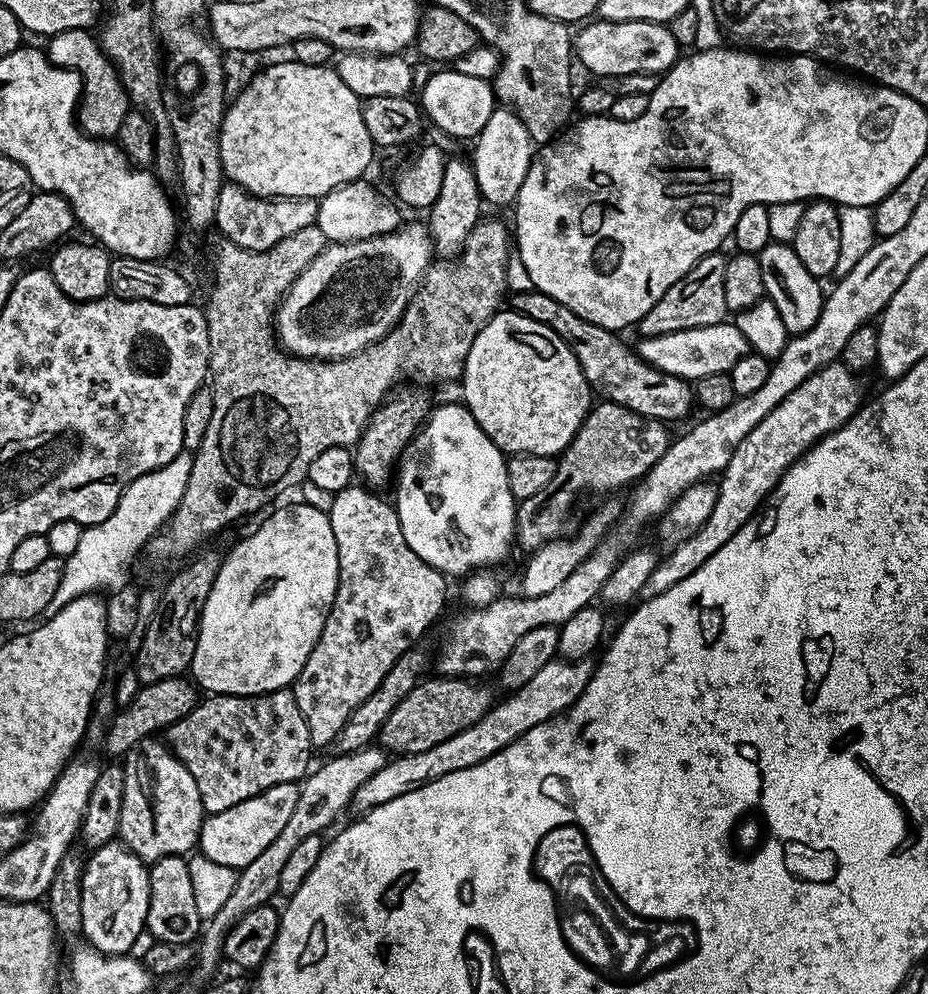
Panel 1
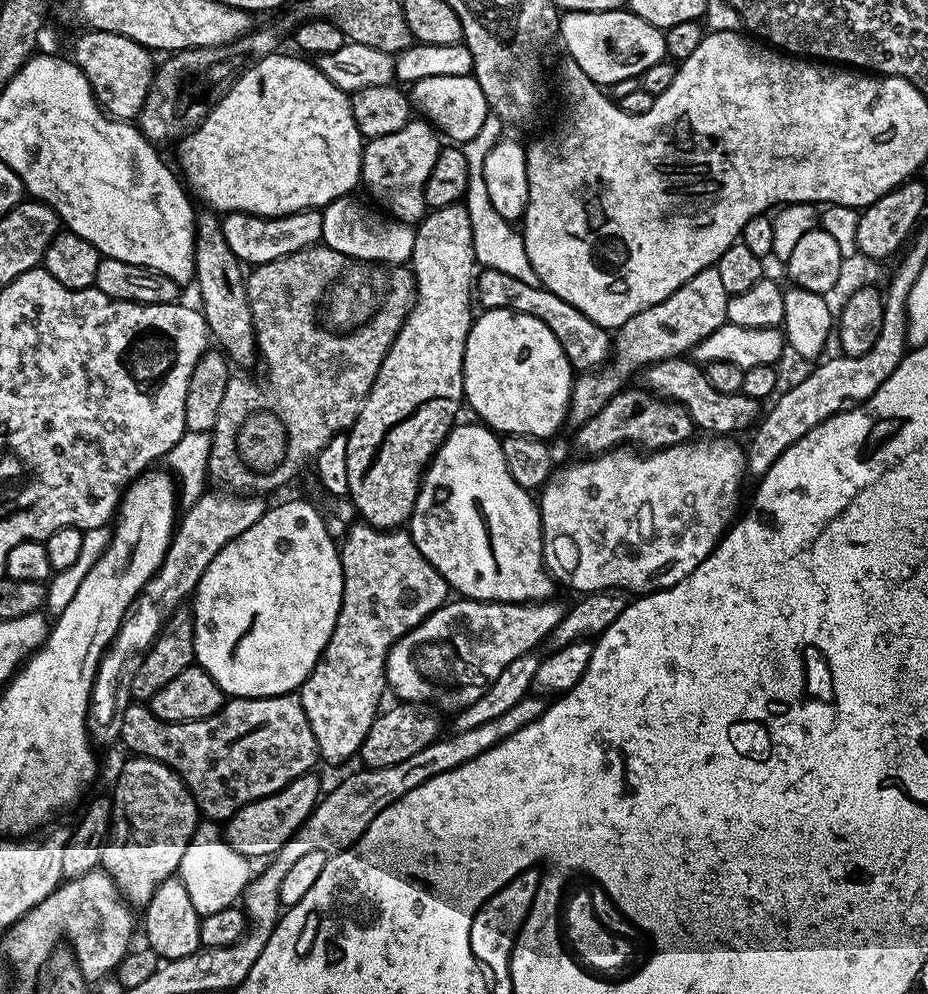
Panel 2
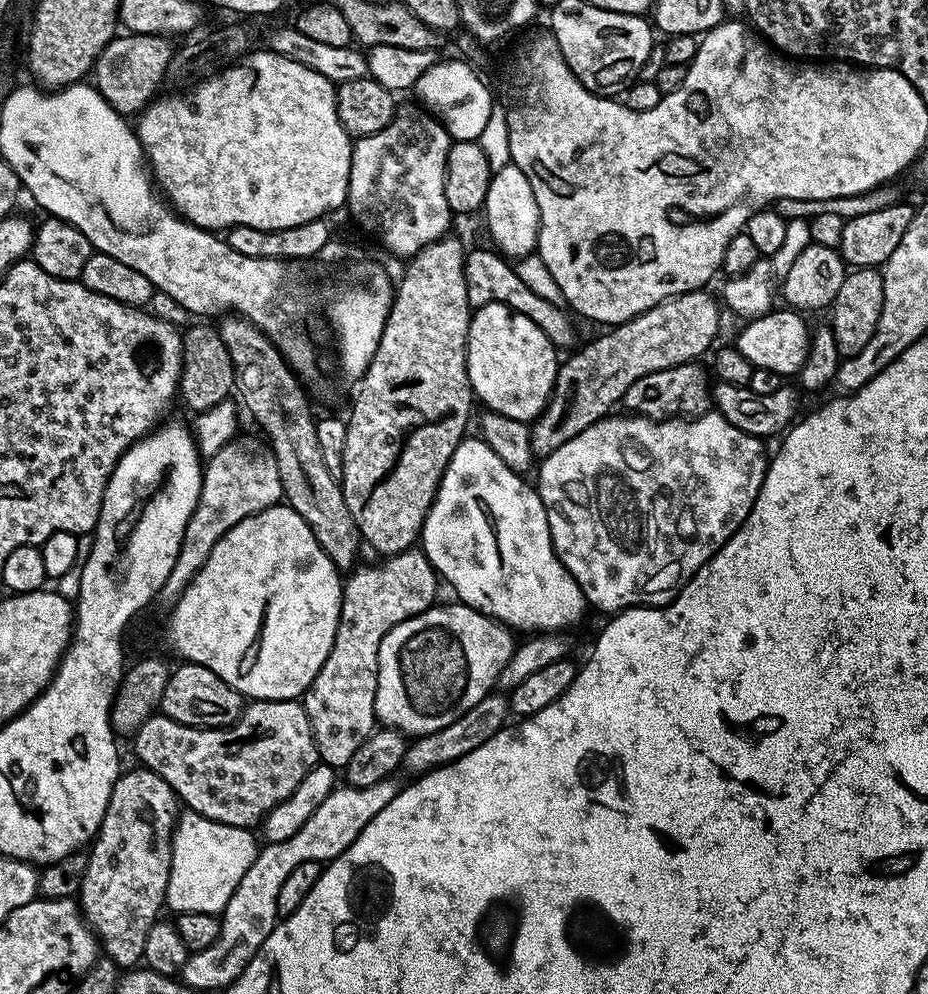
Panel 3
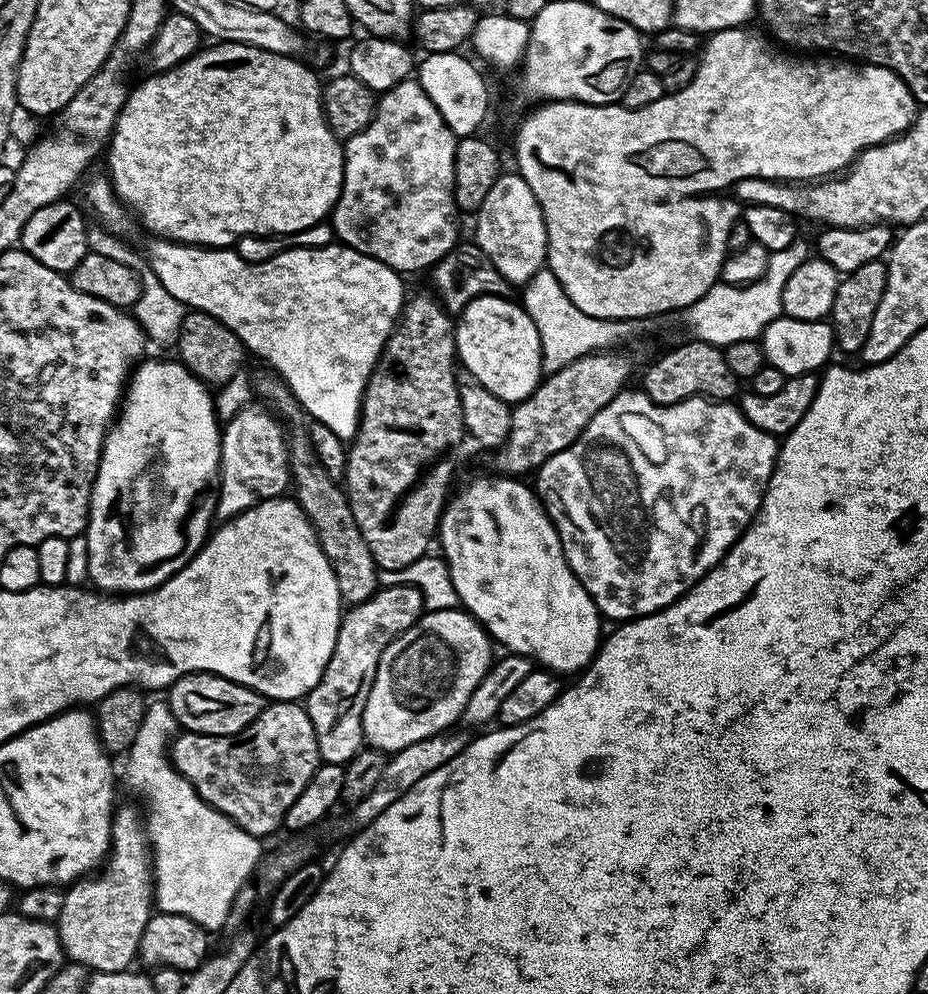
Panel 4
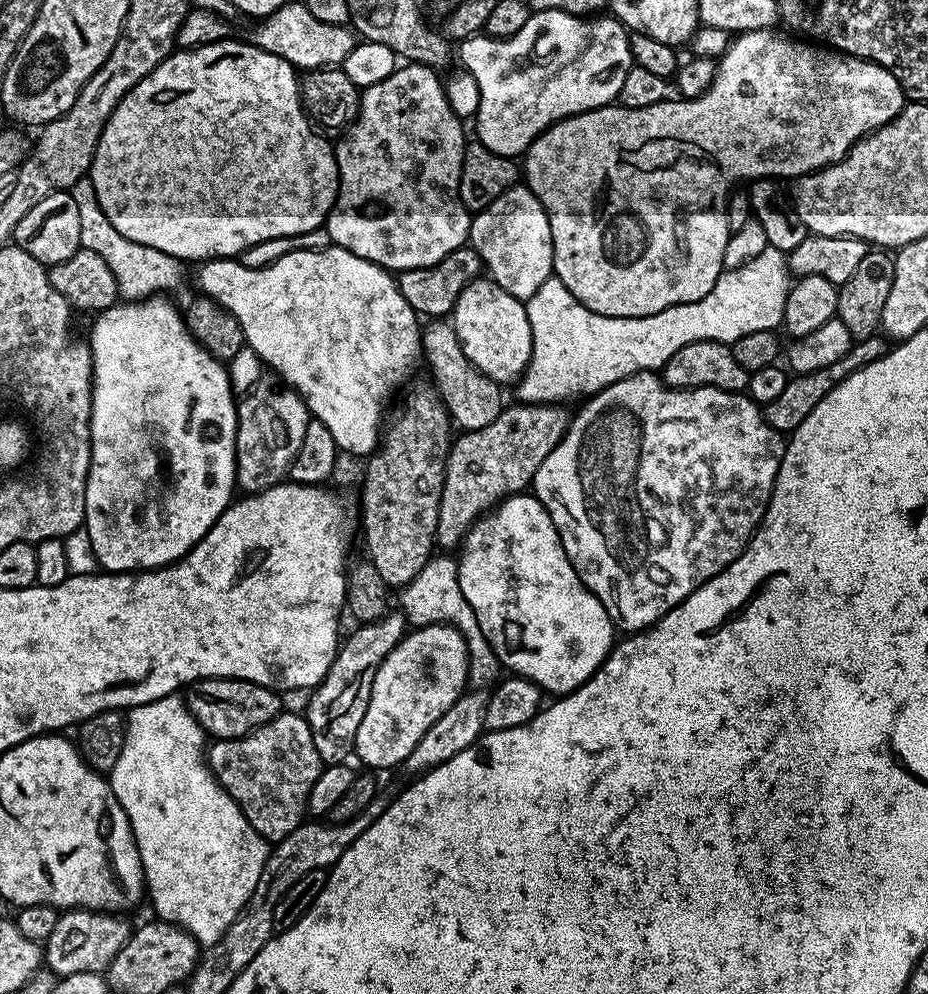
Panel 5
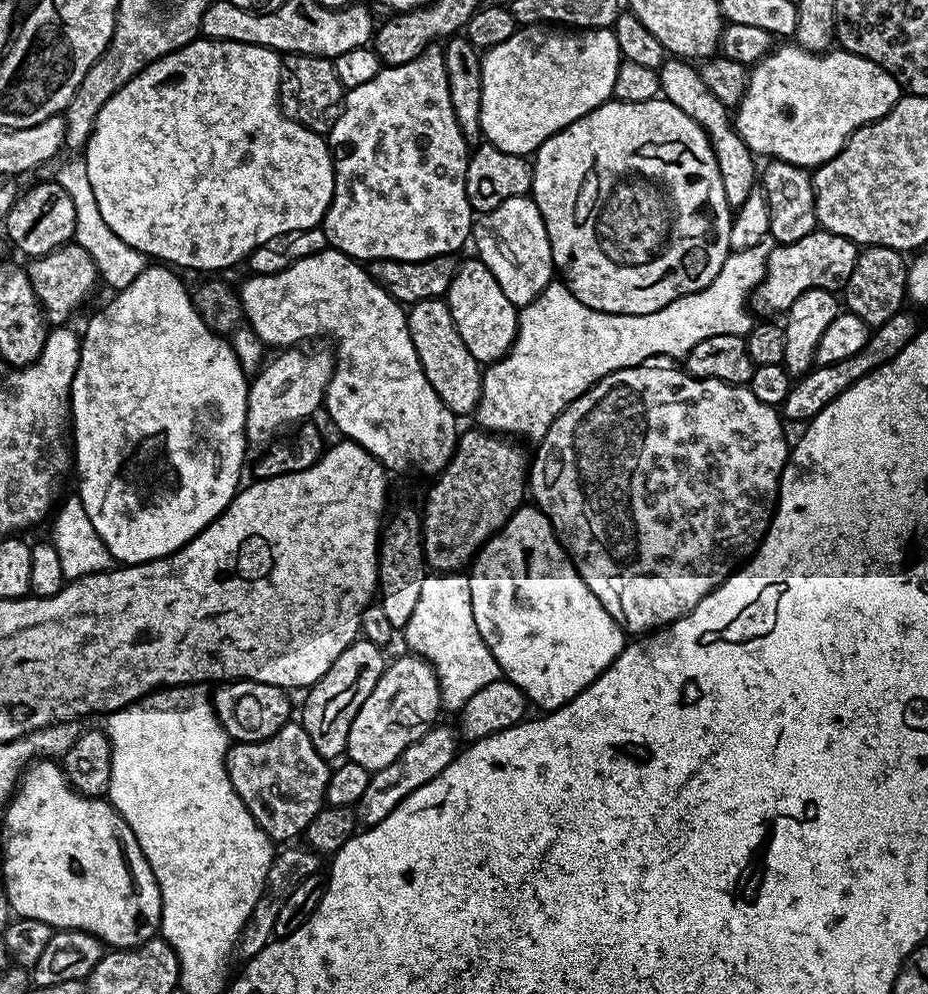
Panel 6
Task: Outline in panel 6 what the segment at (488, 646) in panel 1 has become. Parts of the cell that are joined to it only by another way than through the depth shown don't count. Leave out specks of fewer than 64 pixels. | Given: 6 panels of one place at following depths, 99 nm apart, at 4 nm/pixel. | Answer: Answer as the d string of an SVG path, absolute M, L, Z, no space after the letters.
M405 654L385 667L382 678L378 678L378 686L370 690L370 698L362 702L362 710L354 714L354 723L350 726L350 738L346 749L347 759L358 762L358 766L367 768L369 772L377 772L382 766L390 766L406 746L418 742L422 734L426 734L437 723L436 715L442 712L440 703L439 680L435 670L423 658L415 654Z

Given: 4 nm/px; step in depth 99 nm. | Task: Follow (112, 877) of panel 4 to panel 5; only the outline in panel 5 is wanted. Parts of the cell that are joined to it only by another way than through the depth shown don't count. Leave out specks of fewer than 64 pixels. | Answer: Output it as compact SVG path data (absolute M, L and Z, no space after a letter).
M86 908L68 910L58 918L54 934L50 934L43 945L42 960L47 971L57 978L83 972L103 973L118 954L118 950L122 950L129 935L130 927L119 915Z

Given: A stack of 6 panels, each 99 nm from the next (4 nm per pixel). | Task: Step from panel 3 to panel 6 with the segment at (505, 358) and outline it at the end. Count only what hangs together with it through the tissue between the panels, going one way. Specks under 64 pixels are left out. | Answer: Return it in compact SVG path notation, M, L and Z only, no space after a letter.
M478 258L471 259L457 267L446 299L454 326L458 326L462 342L466 342L466 350L470 350L481 365L487 366L507 356L512 349L516 340L518 308L510 302L510 298L506 298L506 294L502 294L502 286L498 286L494 274L490 274L486 265Z

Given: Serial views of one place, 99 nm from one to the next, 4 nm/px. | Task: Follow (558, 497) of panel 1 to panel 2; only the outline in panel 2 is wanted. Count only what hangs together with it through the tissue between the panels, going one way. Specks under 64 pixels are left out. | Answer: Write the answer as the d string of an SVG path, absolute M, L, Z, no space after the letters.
M625 387L617 396L610 398L602 410L594 418L587 420L585 424L575 429L576 444L584 451L584 454L599 454L609 450L619 449L621 446L639 446L644 450L655 450L657 448L669 448L675 444L687 444L694 436L694 425L688 409L674 400L666 400L663 396L649 392L643 387Z

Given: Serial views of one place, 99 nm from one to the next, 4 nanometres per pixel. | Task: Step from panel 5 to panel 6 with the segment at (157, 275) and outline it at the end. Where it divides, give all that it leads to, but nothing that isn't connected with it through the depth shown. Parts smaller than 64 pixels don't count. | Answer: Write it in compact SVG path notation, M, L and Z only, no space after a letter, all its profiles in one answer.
M82 158L70 160L64 163L54 176L55 183L62 186L69 194L71 201L74 202L75 212L75 234L73 241L82 246L91 258L94 259L97 275L99 279L112 287L113 291L120 291L130 286L138 274L146 266L146 258L140 252L134 250L132 246L126 246L114 230L102 219L100 209L95 201L94 190L91 189L90 176L86 171L86 164Z

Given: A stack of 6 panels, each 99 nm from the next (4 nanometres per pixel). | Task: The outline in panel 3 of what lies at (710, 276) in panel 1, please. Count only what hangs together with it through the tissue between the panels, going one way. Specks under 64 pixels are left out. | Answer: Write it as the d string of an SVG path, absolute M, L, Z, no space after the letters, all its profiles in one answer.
M708 290L683 292L681 296L673 296L630 318L625 324L601 331L604 333L597 340L590 341L584 349L573 351L569 355L573 356L557 367L548 404L531 423L529 436L533 455L549 456L558 446L570 442L570 438L582 434L582 430L594 422L603 420L615 409L612 408L615 404L623 401L626 390L630 390L638 378L654 374L654 370L699 361L700 355L717 343L720 310L717 297L712 297Z

